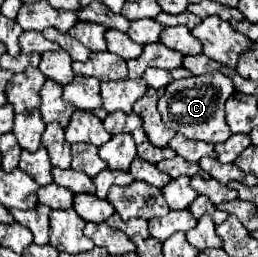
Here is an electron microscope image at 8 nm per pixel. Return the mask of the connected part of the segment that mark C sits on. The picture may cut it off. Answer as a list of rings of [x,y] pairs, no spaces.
[[[210,72],[204,76],[190,76],[184,80],[176,80],[166,86],[164,96],[158,100],[158,110],[162,120],[174,132],[190,140],[204,140],[210,144],[220,144],[230,138],[230,128],[224,118],[224,102],[234,92],[232,80],[220,72]]]

